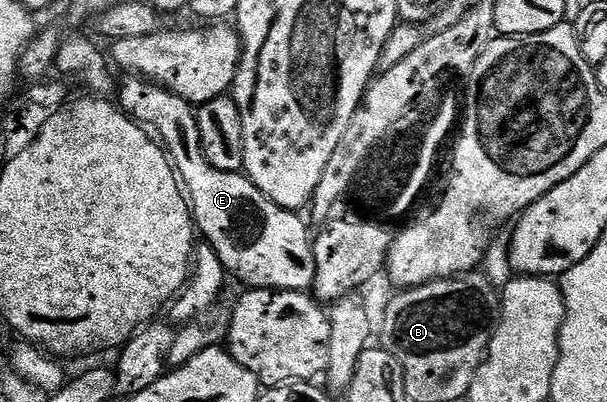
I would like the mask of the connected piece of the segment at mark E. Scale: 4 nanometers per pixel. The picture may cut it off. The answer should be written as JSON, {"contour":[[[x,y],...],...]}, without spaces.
{"contour":[[[126,79],[126,82],[121,82],[120,97],[122,93],[122,101],[120,100],[120,108],[131,121],[138,122],[147,133],[153,135],[160,142],[163,149],[166,151],[167,157],[170,159],[171,165],[174,167],[174,172],[178,174],[179,182],[189,200],[190,208],[194,223],[199,234],[204,236],[205,244],[210,245],[216,251],[216,255],[220,255],[220,263],[225,267],[227,274],[231,278],[239,277],[240,280],[246,284],[250,289],[276,289],[288,291],[296,291],[297,293],[309,290],[313,286],[316,279],[316,255],[314,254],[314,237],[310,229],[301,221],[297,212],[289,209],[281,209],[276,203],[269,201],[262,192],[259,191],[255,185],[252,184],[250,178],[246,176],[245,172],[229,173],[228,171],[216,171],[216,167],[212,167],[208,163],[208,159],[204,159],[204,151],[200,147],[200,127],[198,126],[198,115],[195,106],[189,105],[184,99],[180,99],[180,95],[176,95],[172,91],[168,91],[162,85],[155,85],[154,82],[145,79]]]}

